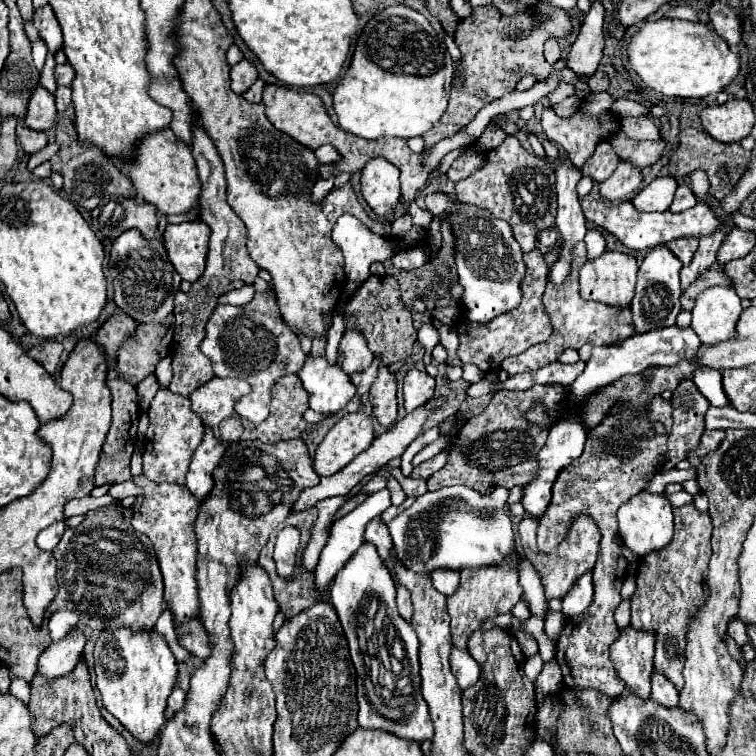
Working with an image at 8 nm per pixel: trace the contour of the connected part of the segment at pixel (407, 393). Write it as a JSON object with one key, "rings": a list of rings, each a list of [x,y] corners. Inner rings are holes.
{"rings":[[[416,368],[408,370],[404,376],[404,408],[406,412],[416,410],[434,396],[434,378]]]}

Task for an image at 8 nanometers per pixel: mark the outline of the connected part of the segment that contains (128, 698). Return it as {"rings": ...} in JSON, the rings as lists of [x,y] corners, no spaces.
{"rings":[[[132,628],[102,630],[94,646],[94,668],[104,708],[116,716],[138,740],[150,742],[164,726],[166,700],[178,680],[176,658],[156,630],[136,632]]]}

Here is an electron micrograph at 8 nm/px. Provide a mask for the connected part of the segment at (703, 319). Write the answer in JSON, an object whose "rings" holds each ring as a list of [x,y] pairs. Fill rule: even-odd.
{"rings":[[[714,286],[704,290],[696,298],[692,310],[692,330],[698,338],[712,346],[736,338],[736,320],[742,312],[742,300],[736,296],[734,288]]]}

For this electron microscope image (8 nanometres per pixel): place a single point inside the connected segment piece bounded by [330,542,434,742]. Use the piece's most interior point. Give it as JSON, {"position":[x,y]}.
{"position":[364,593]}

